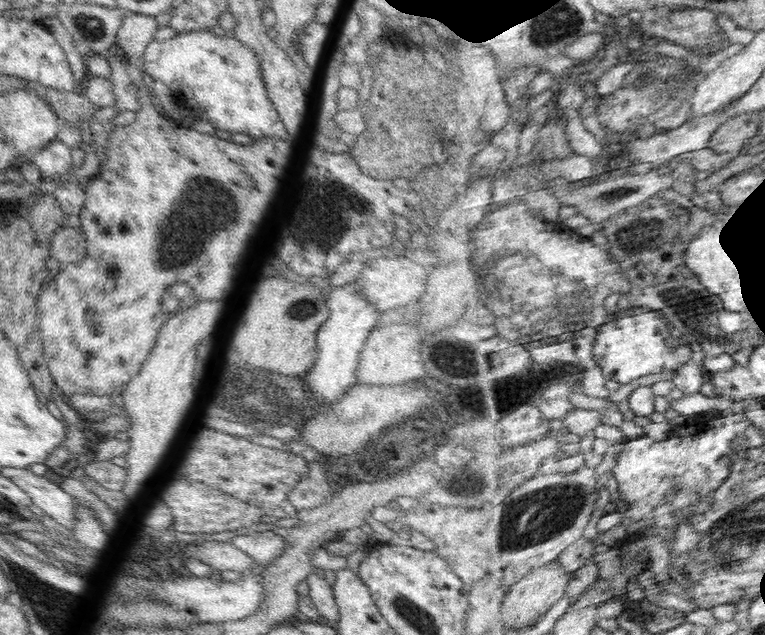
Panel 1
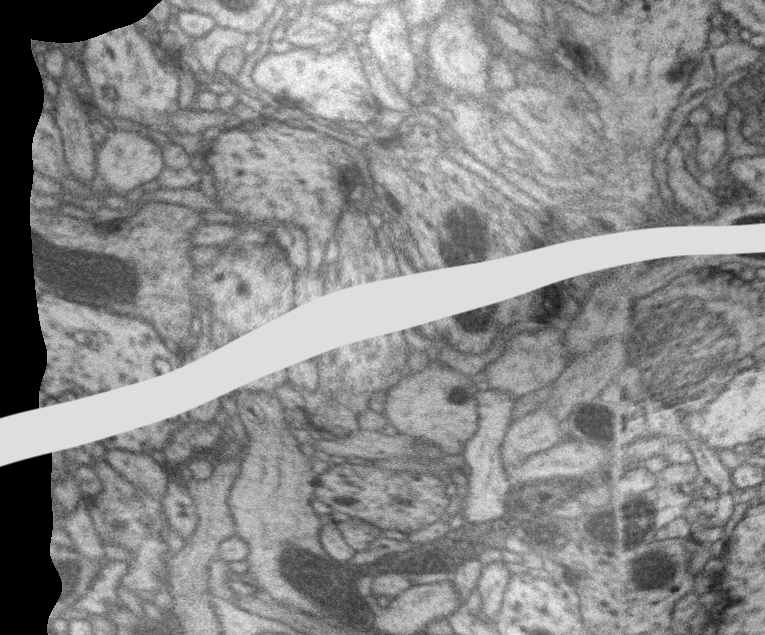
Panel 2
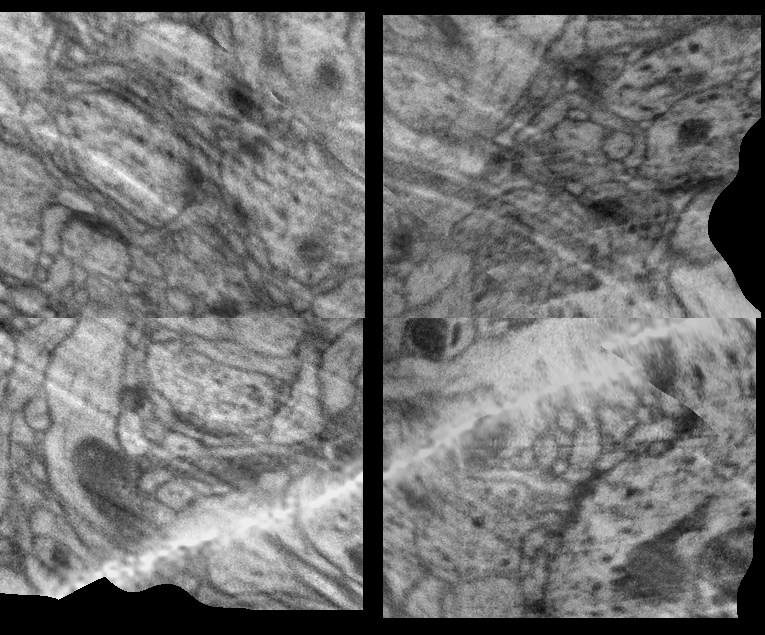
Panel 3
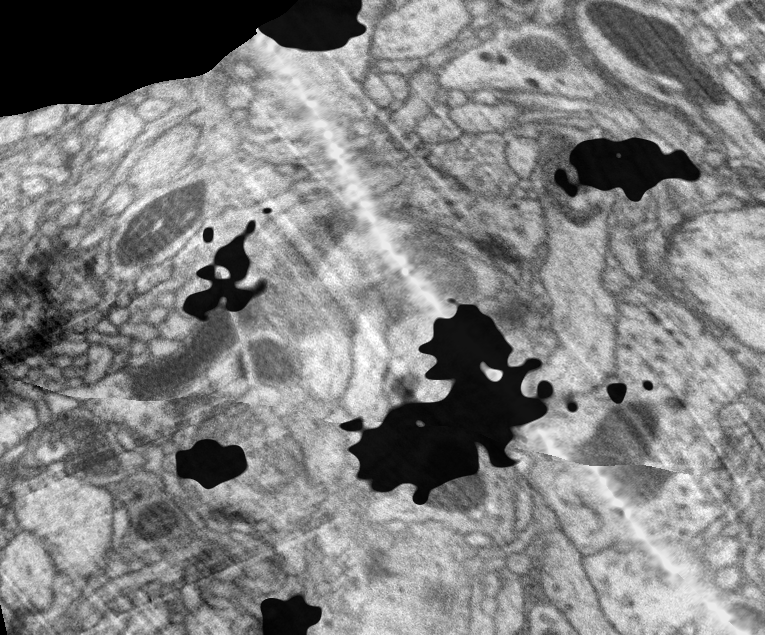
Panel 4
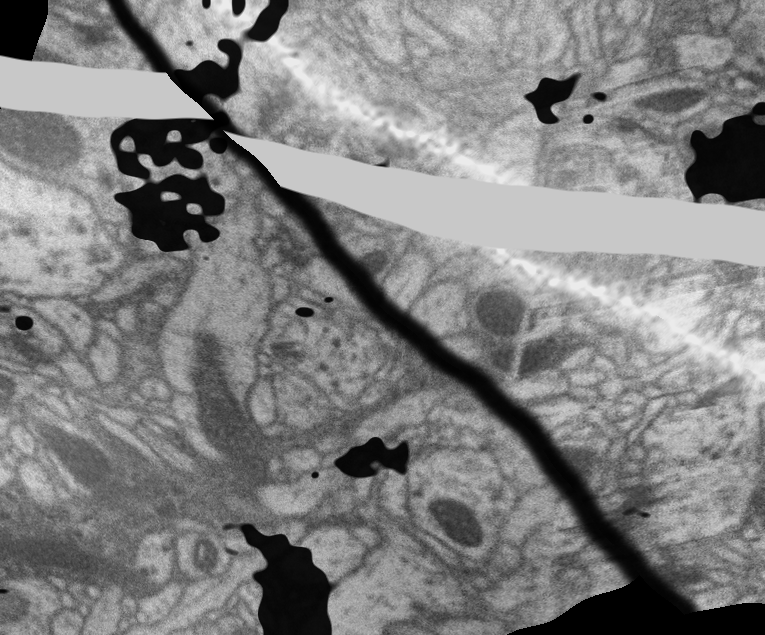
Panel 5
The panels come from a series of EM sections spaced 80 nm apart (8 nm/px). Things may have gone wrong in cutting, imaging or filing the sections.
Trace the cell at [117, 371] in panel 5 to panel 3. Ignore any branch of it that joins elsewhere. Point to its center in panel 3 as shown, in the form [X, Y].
[1, 348]

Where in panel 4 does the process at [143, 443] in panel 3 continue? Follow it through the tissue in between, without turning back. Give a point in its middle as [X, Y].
[522, 153]

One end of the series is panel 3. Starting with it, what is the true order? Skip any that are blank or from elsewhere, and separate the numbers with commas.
3, 2, 5, 1, 4

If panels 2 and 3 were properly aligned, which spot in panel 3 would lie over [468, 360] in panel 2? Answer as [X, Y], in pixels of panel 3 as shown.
[307, 295]

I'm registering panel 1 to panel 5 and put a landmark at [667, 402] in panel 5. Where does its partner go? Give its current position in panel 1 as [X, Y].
[633, 434]

